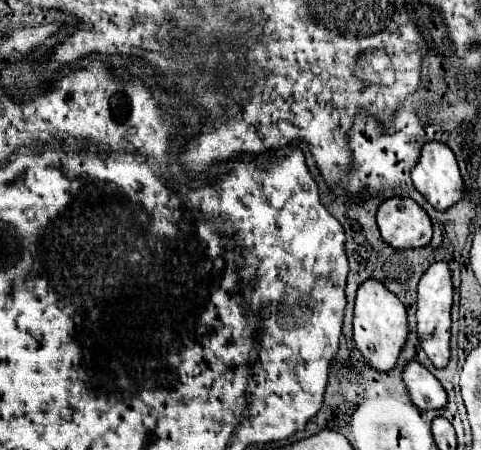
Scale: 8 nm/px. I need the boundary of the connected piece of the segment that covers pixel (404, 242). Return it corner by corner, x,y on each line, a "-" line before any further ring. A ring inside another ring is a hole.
388,198
378,208
378,228
392,248
422,248
432,238
432,222
412,198

